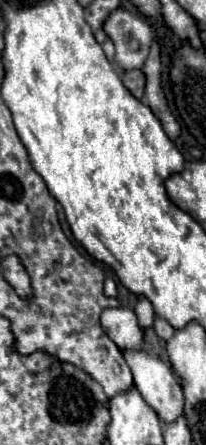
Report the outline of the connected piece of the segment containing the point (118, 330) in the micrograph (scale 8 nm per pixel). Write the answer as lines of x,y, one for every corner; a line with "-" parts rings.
129,307
105,309
101,313
101,327
119,349
141,349
143,331

